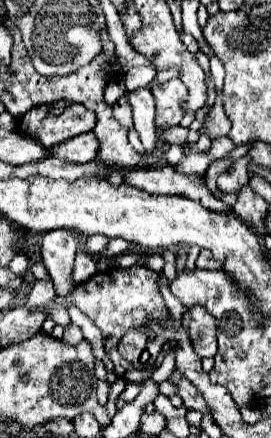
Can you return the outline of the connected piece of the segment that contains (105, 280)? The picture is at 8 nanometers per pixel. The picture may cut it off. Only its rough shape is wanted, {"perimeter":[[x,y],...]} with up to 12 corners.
{"perimeter":[[114,267],[76,285],[72,301],[102,331],[114,373],[132,327],[164,325],[162,273]]}

